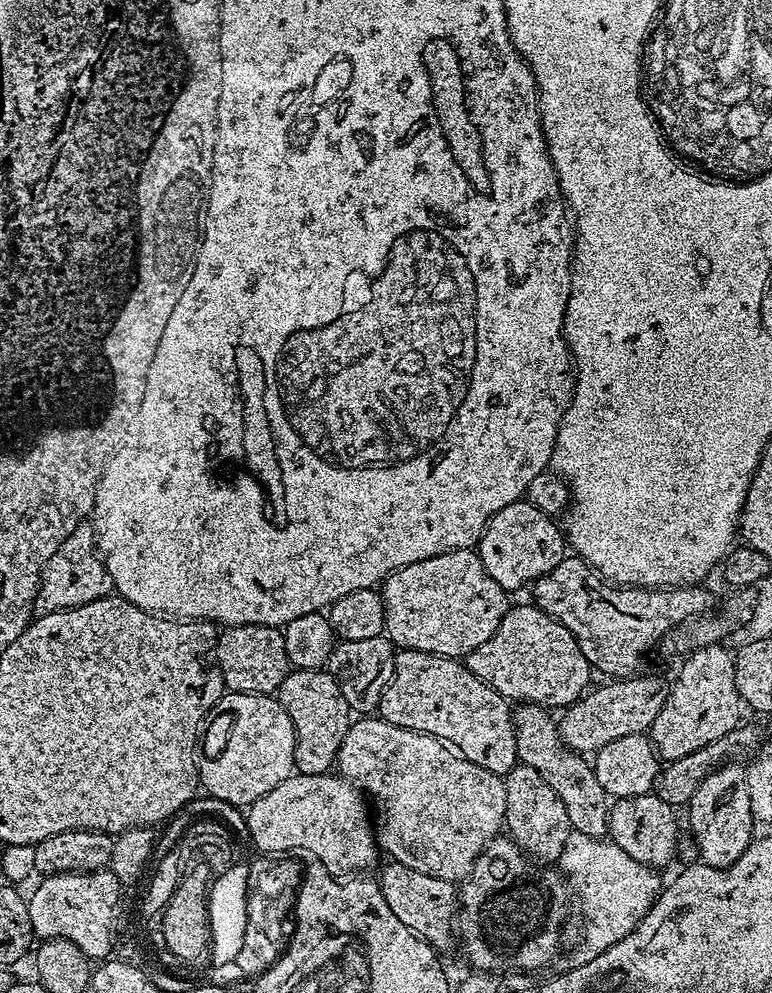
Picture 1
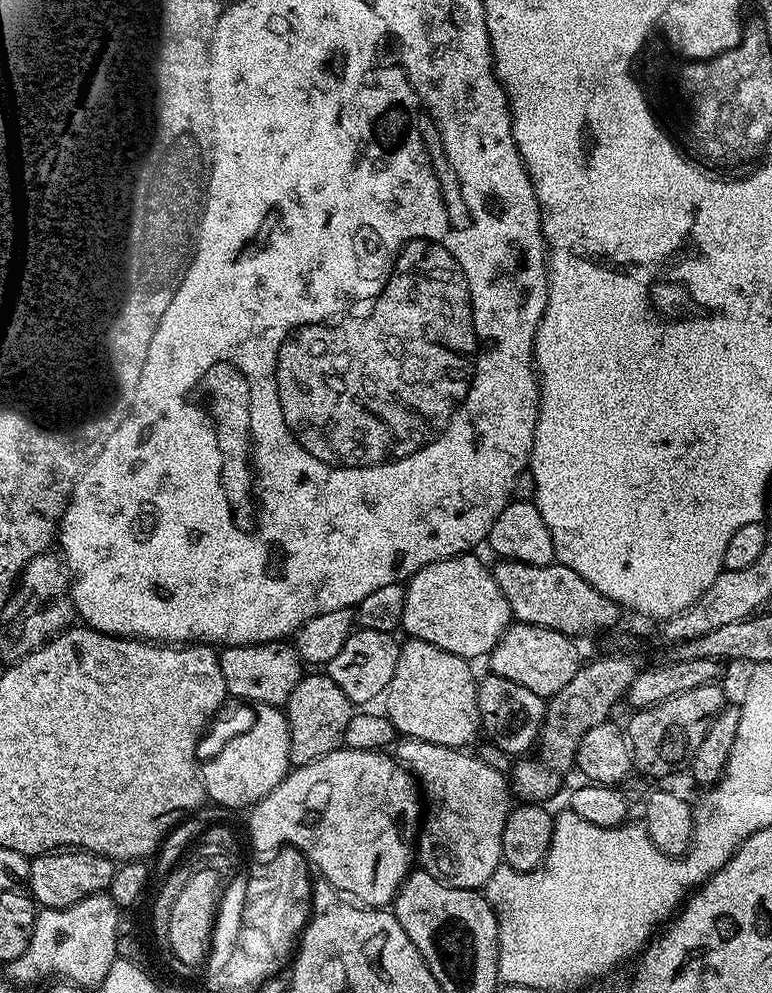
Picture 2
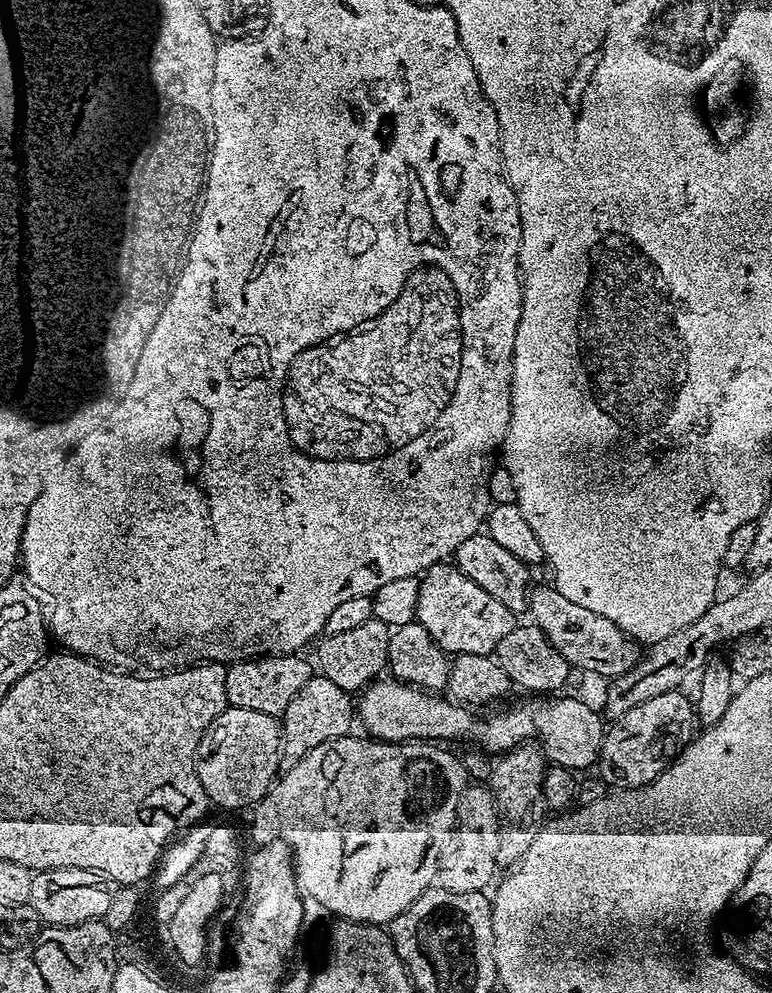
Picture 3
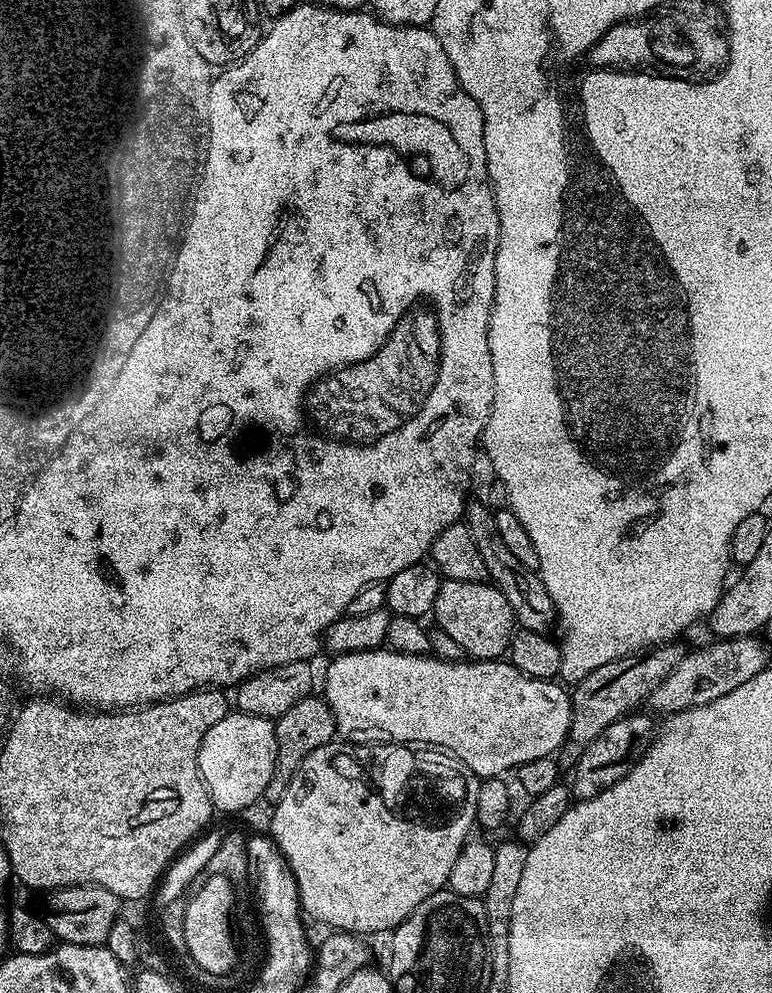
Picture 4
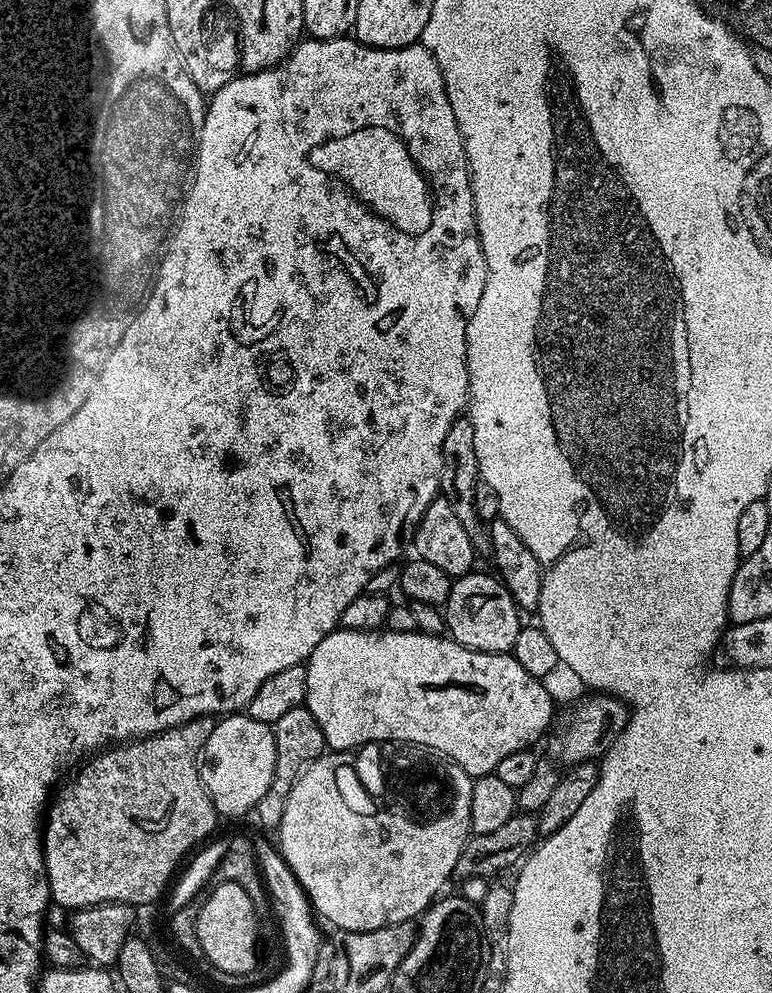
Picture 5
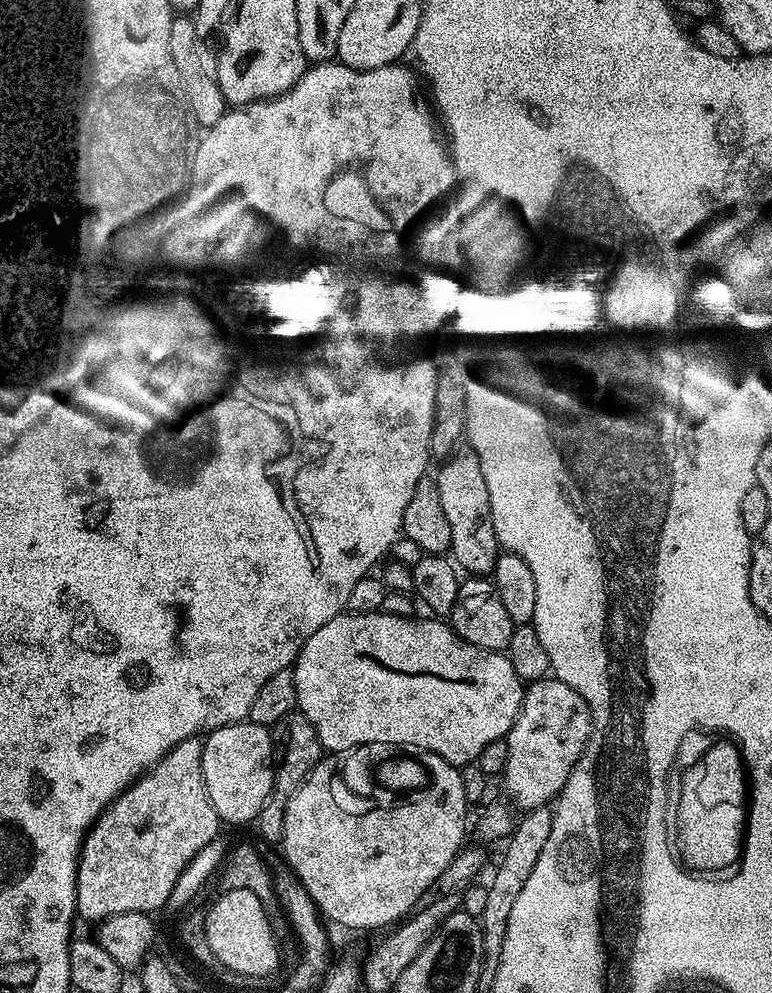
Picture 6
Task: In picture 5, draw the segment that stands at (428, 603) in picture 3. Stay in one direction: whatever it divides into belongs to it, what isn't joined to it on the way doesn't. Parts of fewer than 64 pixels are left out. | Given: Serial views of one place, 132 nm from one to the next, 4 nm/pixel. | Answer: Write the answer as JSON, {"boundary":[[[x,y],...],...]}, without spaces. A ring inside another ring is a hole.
{"boundary":[[[473,570],[452,581],[450,598],[442,605],[442,613],[447,635],[462,646],[479,652],[511,653],[514,638],[518,638],[522,627],[521,609],[517,608],[514,598],[506,586],[495,575]]]}

